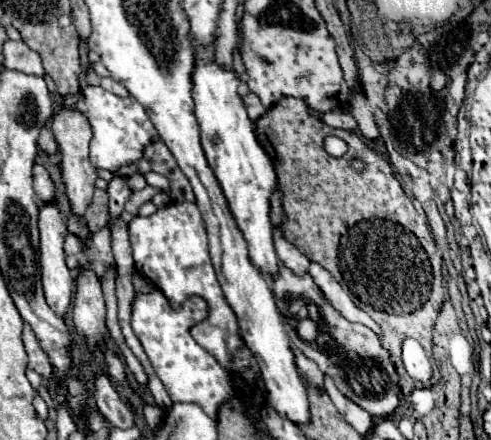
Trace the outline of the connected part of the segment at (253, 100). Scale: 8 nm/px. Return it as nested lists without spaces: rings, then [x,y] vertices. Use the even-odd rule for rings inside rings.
[[[247,93],[247,95],[243,97],[243,103],[245,103],[245,109],[247,109],[249,119],[253,119],[253,121],[257,121],[257,119],[267,111],[267,109],[263,107],[261,99],[259,99],[255,93]]]

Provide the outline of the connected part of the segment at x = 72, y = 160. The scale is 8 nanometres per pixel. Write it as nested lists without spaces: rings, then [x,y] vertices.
[[[67,95],[67,97],[63,99],[63,109],[61,109],[57,115],[53,115],[51,129],[53,129],[53,135],[55,135],[57,143],[59,143],[61,155],[63,155],[63,165],[61,165],[61,169],[63,169],[63,183],[65,183],[65,187],[67,187],[67,189],[65,189],[65,191],[67,191],[67,199],[69,199],[69,203],[71,203],[71,213],[81,219],[83,227],[87,227],[85,221],[83,221],[83,215],[85,215],[85,209],[91,205],[93,191],[95,191],[95,181],[97,181],[97,173],[95,173],[95,169],[93,169],[91,163],[89,163],[91,125],[87,123],[87,117],[85,117],[85,115],[81,115],[81,113],[77,113],[77,111],[71,109],[71,105],[73,105],[75,101],[79,101],[79,97],[81,97],[81,95],[77,95],[77,97],[75,97],[75,95]]]

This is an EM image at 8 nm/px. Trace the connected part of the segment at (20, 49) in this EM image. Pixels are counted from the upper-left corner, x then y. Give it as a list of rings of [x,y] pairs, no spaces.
[[[7,41],[3,45],[3,55],[5,55],[5,67],[7,69],[19,69],[29,75],[45,77],[45,69],[41,63],[41,55],[37,51],[31,51],[23,41]]]

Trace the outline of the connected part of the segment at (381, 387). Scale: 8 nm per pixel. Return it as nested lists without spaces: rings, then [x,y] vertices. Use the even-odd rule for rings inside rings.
[[[281,265],[279,277],[273,279],[271,289],[285,323],[285,331],[289,333],[293,345],[299,347],[309,359],[313,359],[319,369],[335,381],[337,389],[347,399],[363,407],[373,417],[391,415],[399,405],[399,375],[391,363],[389,351],[381,345],[379,337],[369,327],[351,323],[339,311],[335,311],[309,275],[297,277],[293,271],[287,271],[287,267]],[[305,317],[317,325],[315,341],[303,341],[297,335],[297,325]]]

